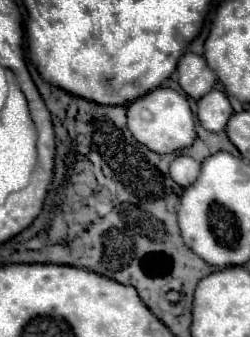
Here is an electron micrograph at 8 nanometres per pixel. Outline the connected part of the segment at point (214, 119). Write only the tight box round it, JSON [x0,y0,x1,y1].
[197,90,233,132]

